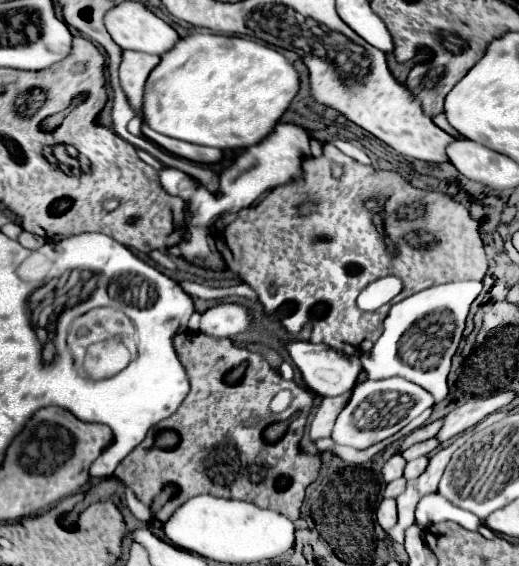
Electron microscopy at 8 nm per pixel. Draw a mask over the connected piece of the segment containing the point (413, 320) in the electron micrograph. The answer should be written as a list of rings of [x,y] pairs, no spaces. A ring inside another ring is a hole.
[[[450,282],[416,292],[402,302],[392,304],[384,320],[382,336],[372,352],[360,356],[366,378],[382,380],[400,376],[428,390],[436,402],[442,402],[448,394],[446,378],[450,372],[450,360],[460,344],[468,308],[480,290],[482,282]]]

